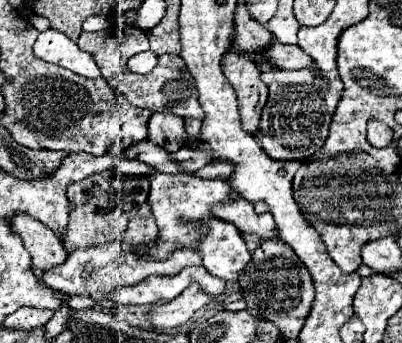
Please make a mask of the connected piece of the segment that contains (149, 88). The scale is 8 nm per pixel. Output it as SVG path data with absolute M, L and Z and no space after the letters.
M126 25L124 29L112 27L112 29L104 29L104 31L82 33L78 39L78 47L82 51L88 51L94 55L94 59L102 71L102 77L110 83L114 93L124 95L136 107L148 109L152 113L172 113L182 119L186 119L186 117L202 119L204 117L204 111L196 99L196 85L192 83L190 71L186 69L186 63L180 55L160 55L160 63L152 69L152 73L146 73L146 75L128 71L128 59L134 53L144 51L148 47L148 39L142 29Z

